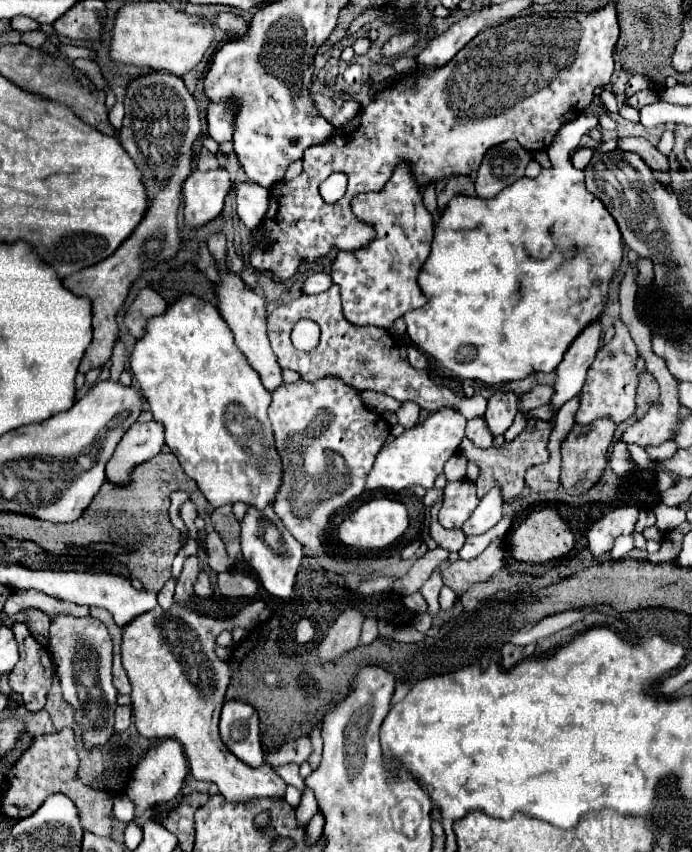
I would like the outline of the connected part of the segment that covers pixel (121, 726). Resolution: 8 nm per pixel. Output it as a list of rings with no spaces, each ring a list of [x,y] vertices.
[[[118,707],[116,709],[116,725],[114,725],[116,731],[126,731],[130,727],[130,713],[132,713],[130,707]]]

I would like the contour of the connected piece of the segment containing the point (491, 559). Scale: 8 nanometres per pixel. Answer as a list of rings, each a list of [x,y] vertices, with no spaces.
[[[494,539],[476,559],[470,561],[454,561],[444,571],[444,585],[448,585],[458,597],[468,591],[470,585],[488,581],[500,567],[504,565],[504,543],[502,539]]]

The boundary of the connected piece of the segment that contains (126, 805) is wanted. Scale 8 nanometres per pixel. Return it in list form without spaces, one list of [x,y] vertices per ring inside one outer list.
[[[118,795],[114,801],[114,819],[120,823],[130,823],[134,819],[134,803],[126,795]]]

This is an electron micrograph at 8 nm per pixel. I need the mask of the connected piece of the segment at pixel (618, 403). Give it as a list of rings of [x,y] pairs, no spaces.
[[[616,321],[614,329],[616,329],[614,339],[598,351],[592,367],[588,369],[588,377],[580,393],[580,409],[576,413],[576,423],[582,427],[588,427],[592,425],[592,421],[604,419],[604,417],[612,419],[614,425],[618,427],[624,421],[628,421],[636,411],[634,399],[636,399],[636,387],[638,387],[638,371],[636,371],[638,349],[628,333],[628,327],[622,321]]]

